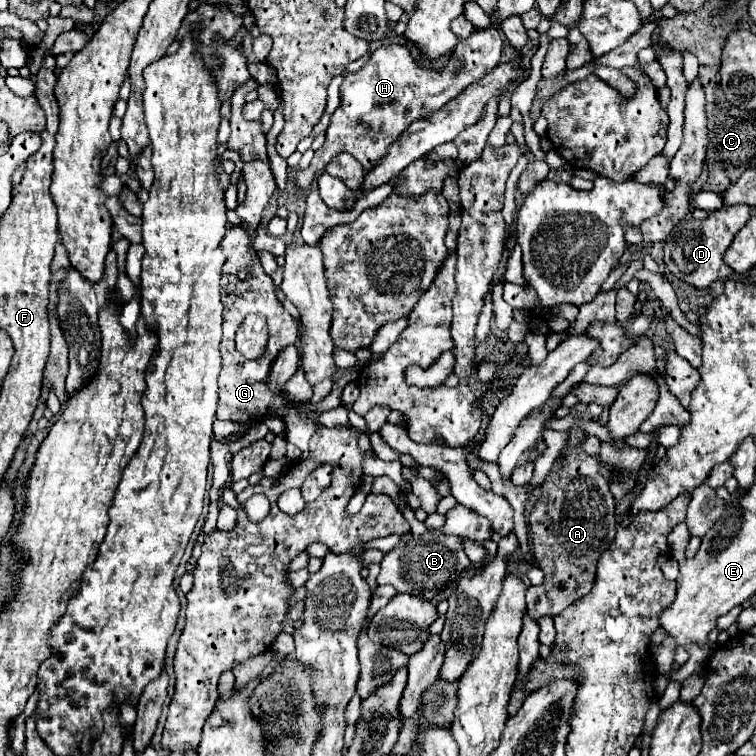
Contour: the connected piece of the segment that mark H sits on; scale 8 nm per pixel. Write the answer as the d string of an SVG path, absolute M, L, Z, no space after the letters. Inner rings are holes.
M498 28L476 30L468 40L458 42L452 58L448 58L446 68L440 72L418 66L412 60L410 50L402 44L380 46L358 72L344 76L344 82L340 86L340 106L332 114L330 126L326 130L326 142L322 144L322 148L314 152L310 166L296 174L294 194L298 198L306 198L316 176L340 152L352 154L364 166L366 172L374 168L380 162L380 158L386 154L388 146L414 120L426 118L428 114L440 110L446 102L456 98L462 92L462 88L466 88L474 80L480 80L492 68L496 68L502 56L502 44L504 40ZM464 60L466 60L466 68L462 66L460 70L456 64Z

